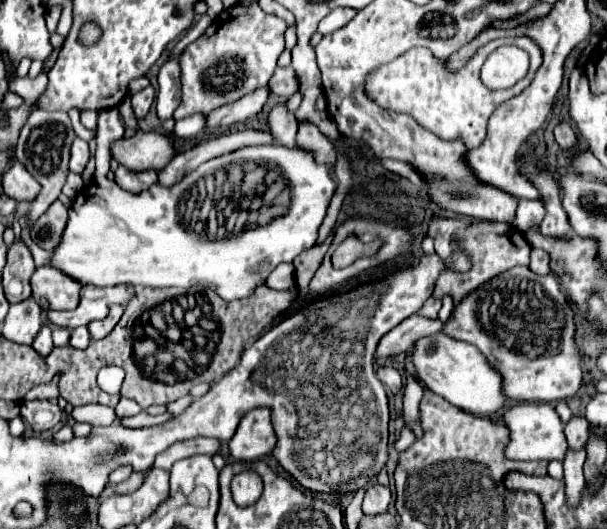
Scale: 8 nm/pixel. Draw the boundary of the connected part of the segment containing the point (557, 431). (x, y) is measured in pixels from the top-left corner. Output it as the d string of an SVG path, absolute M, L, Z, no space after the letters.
M518 403L508 407L502 417L512 433L512 443L524 449L546 447L546 461L564 459L568 449L564 423L552 403Z

